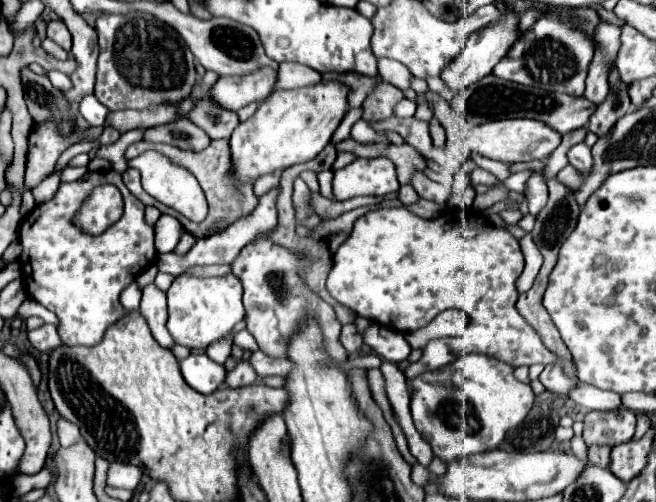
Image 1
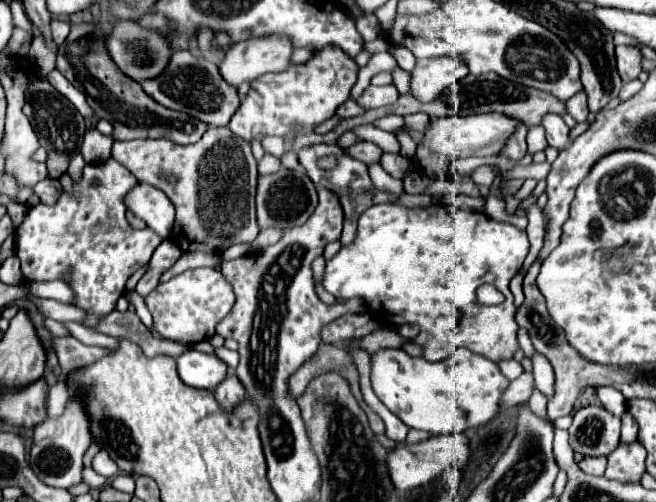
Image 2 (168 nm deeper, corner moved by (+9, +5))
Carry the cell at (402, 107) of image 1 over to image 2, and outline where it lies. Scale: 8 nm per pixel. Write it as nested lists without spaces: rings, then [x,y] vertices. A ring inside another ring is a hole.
[[[369,85],[363,91],[363,95],[357,99],[357,105],[361,105],[363,109],[375,109],[375,107],[389,105],[397,97],[399,97],[399,91],[395,89],[395,85],[387,85],[387,87]]]

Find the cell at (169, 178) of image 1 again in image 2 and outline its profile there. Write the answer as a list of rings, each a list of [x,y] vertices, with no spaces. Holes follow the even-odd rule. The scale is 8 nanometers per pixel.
[[[113,157],[101,163],[87,163],[83,168],[83,181],[75,185],[75,195],[63,193],[57,205],[39,203],[31,207],[15,231],[15,253],[21,259],[25,279],[53,281],[61,279],[63,273],[71,273],[71,289],[77,295],[75,305],[89,313],[85,319],[87,327],[93,327],[101,315],[115,309],[117,299],[125,293],[127,279],[139,269],[135,265],[147,265],[163,241],[151,229],[133,231],[125,219],[123,197],[135,183],[135,175]],[[89,203],[95,203],[95,211]]]

